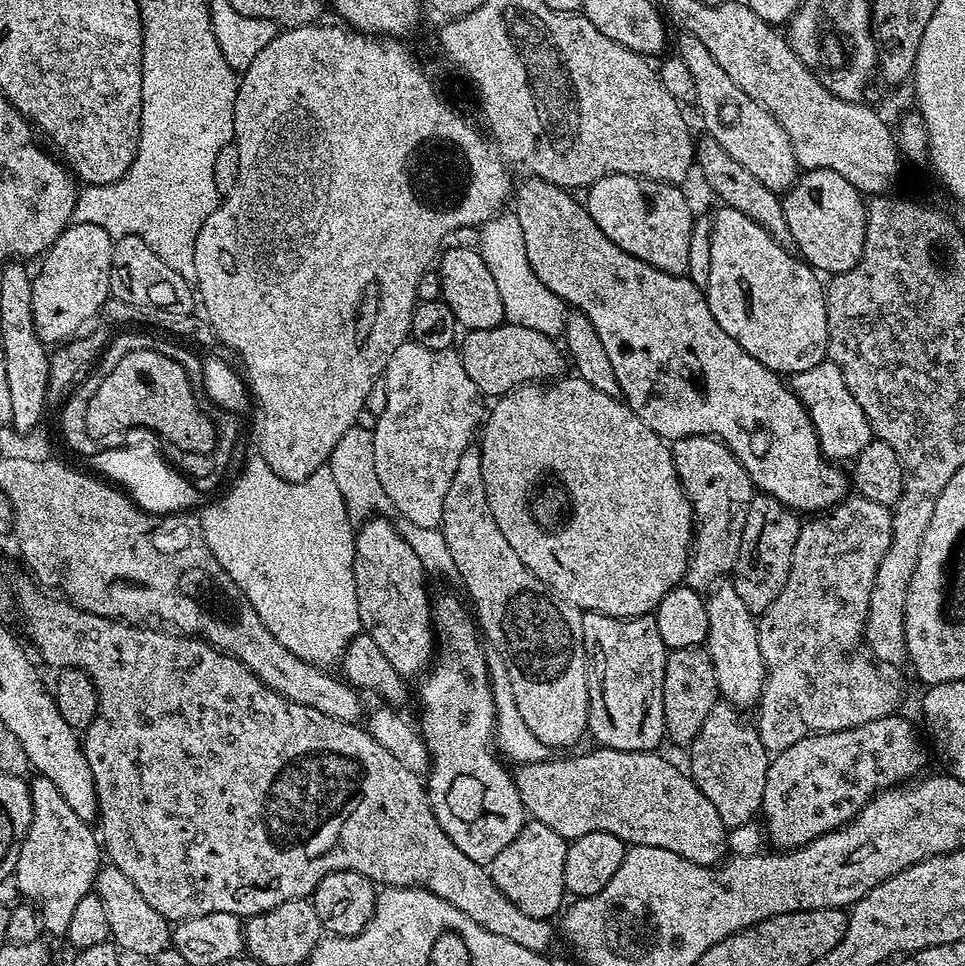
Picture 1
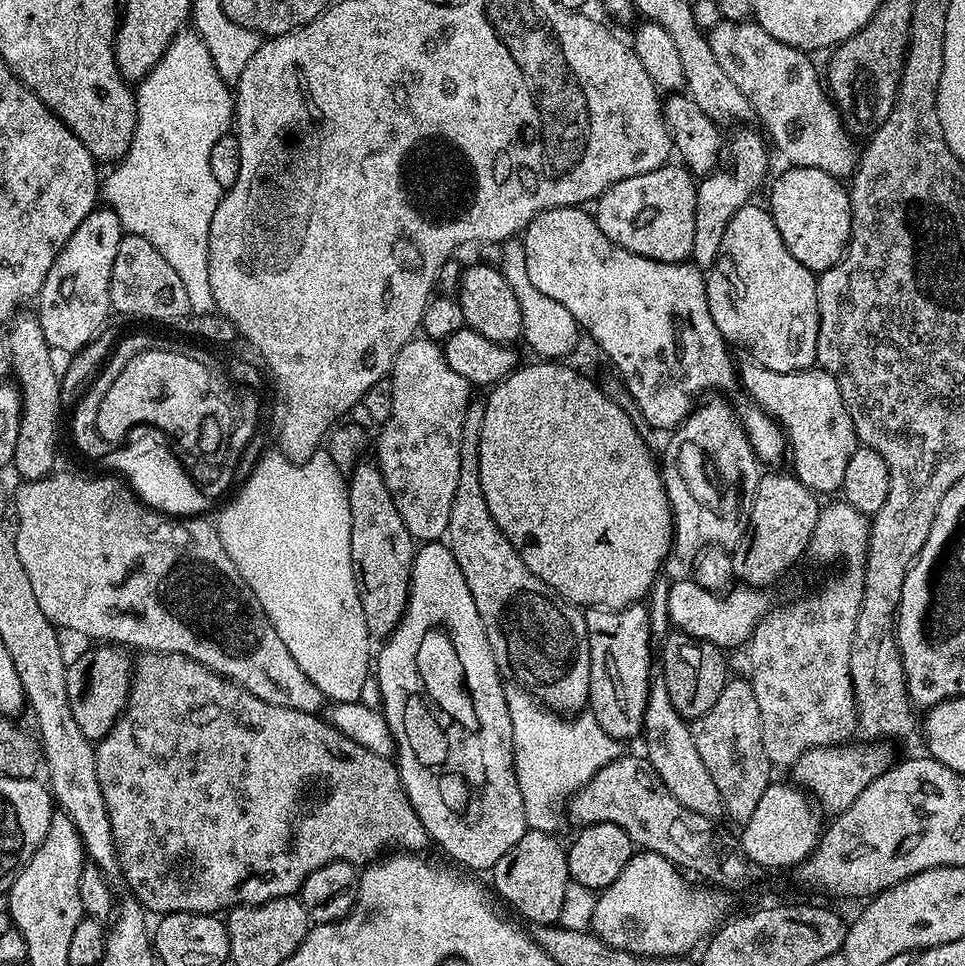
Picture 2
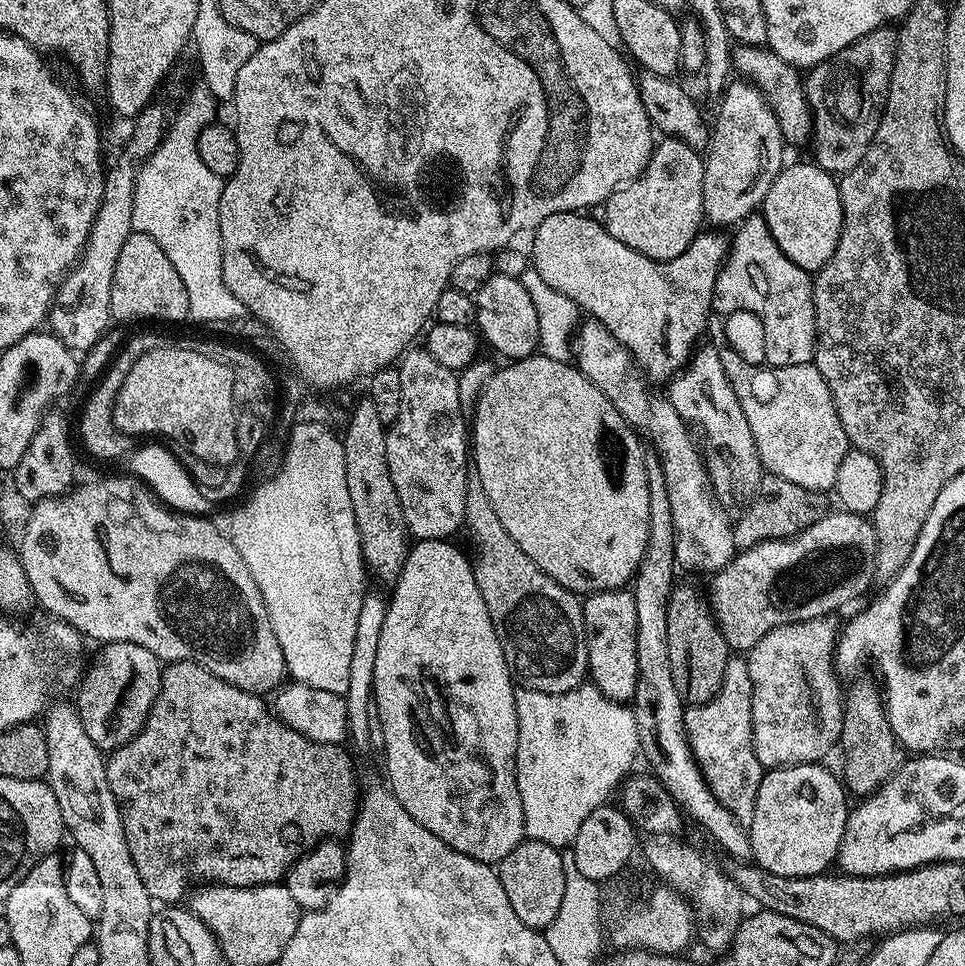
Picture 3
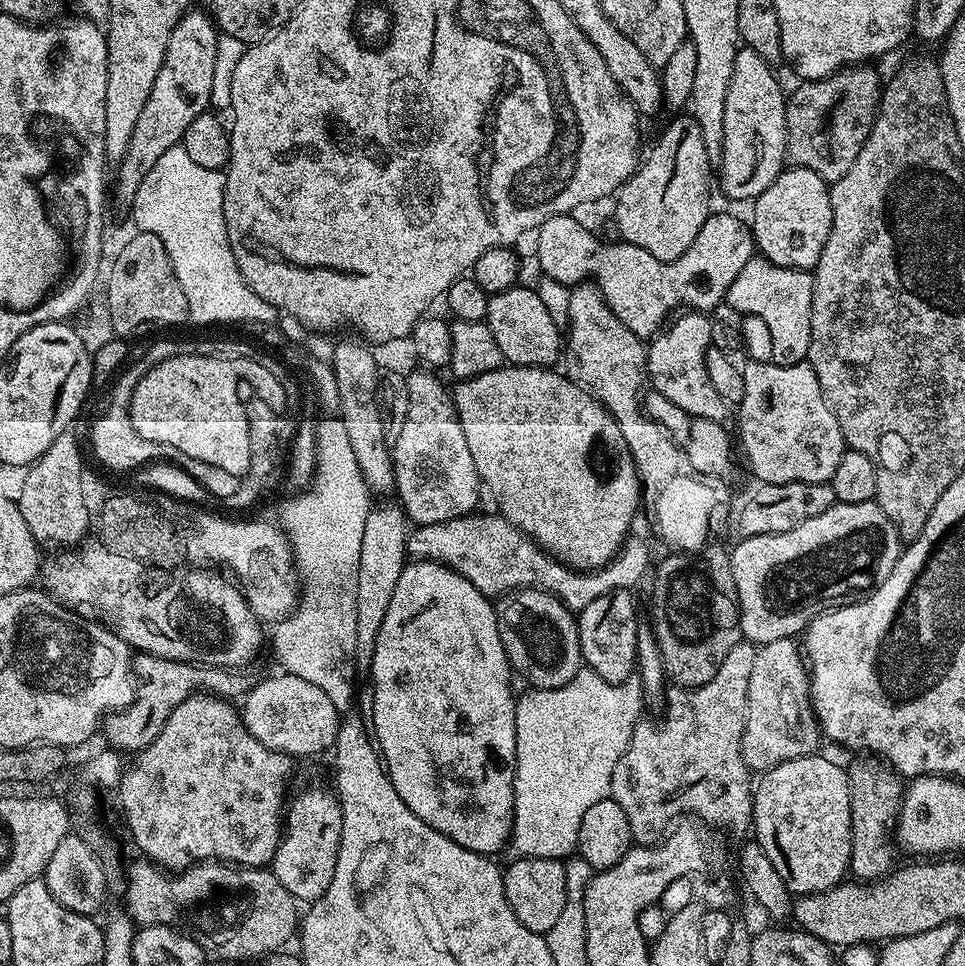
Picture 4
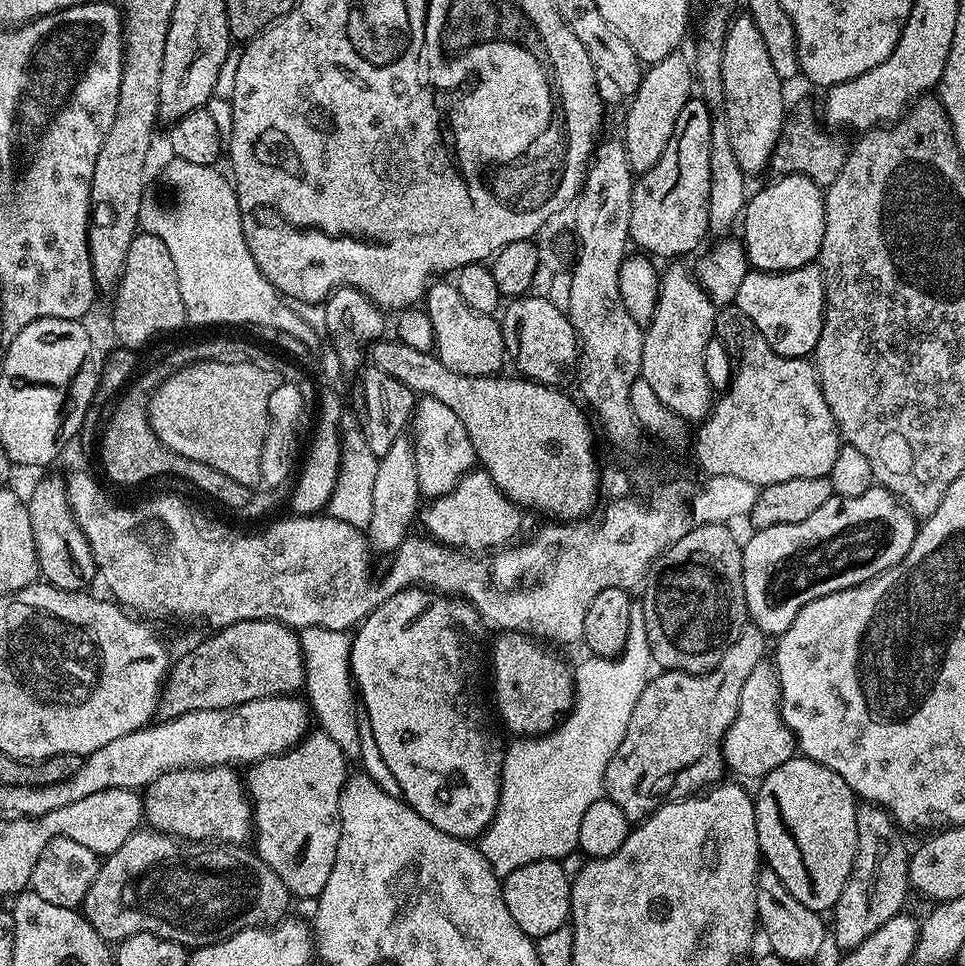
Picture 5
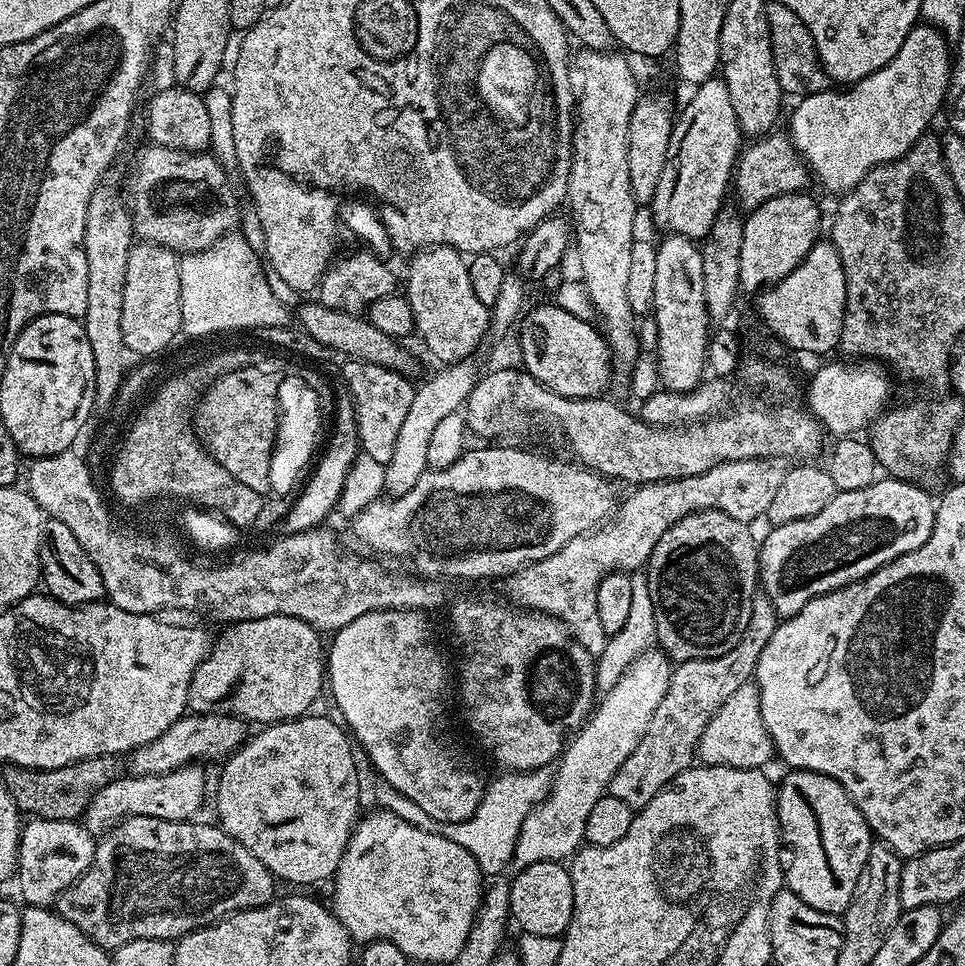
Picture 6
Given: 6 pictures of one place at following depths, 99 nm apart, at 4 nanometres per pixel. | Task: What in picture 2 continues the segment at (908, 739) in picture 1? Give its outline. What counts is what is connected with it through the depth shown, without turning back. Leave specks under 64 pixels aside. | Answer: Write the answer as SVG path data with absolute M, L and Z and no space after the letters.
M845 742L831 748L811 748L791 764L790 780L797 788L807 792L825 813L839 814L852 805L854 798L858 798L858 794L862 794L874 778L892 767L892 748L893 745L888 742Z

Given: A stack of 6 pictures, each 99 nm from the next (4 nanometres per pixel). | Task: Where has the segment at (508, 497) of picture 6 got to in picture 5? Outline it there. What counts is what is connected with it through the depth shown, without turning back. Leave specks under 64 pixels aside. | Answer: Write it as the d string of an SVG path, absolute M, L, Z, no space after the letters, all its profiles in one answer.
M473 470L461 478L450 494L437 496L425 503L418 520L424 523L423 531L439 544L469 554L487 554L511 545L519 537L516 535L520 532L520 515L522 512L518 505L498 490L487 472Z

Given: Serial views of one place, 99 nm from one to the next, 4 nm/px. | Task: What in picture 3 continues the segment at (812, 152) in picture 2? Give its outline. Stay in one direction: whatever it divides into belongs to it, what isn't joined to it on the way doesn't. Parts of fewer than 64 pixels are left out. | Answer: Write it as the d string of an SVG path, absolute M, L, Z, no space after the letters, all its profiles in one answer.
M737 43L732 49L732 67L745 81L754 84L758 91L764 93L768 100L768 105L772 107L772 112L776 115L778 126L784 135L785 145L809 143L812 134L812 112L808 109L808 99L804 93L804 82L801 73L792 68L778 54L774 54L767 46L750 46L749 44Z

